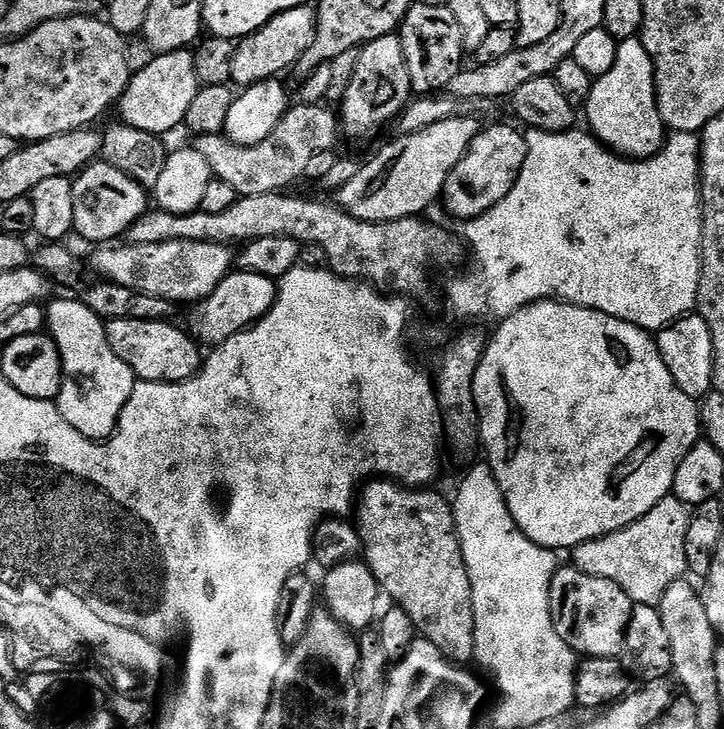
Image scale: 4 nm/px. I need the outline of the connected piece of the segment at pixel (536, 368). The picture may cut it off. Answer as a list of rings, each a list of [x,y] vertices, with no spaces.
[[[539,300],[533,304],[527,304],[525,308],[520,308],[512,316],[499,321],[497,328],[500,329],[493,336],[490,336],[490,339],[487,341],[484,357],[474,374],[474,394],[472,396],[476,400],[476,411],[480,417],[482,452],[488,455],[486,457],[486,463],[492,468],[493,476],[497,480],[498,486],[501,487],[501,492],[505,496],[506,506],[509,507],[510,514],[513,515],[516,526],[524,532],[526,538],[532,539],[540,547],[551,548],[553,550],[561,550],[560,548],[571,550],[578,547],[582,542],[593,540],[594,538],[602,538],[612,532],[617,532],[626,526],[630,526],[635,520],[642,518],[650,510],[654,510],[654,506],[658,506],[658,502],[662,502],[670,495],[672,483],[674,482],[674,474],[678,470],[678,462],[682,462],[684,455],[701,439],[700,405],[697,401],[692,400],[691,396],[684,394],[678,388],[674,380],[674,375],[670,374],[670,370],[667,369],[666,362],[662,360],[662,354],[659,353],[659,347],[649,333],[638,326],[634,326],[630,322],[622,322],[610,314],[602,314],[593,308],[583,308],[577,304],[569,304],[563,300]]]

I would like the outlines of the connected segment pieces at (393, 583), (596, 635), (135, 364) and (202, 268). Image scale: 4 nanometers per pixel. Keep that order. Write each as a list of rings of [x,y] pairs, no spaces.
[[[372,478],[363,485],[358,496],[358,511],[354,516],[360,534],[363,563],[380,583],[380,591],[388,596],[397,608],[404,608],[414,622],[417,633],[423,639],[434,642],[447,660],[461,666],[473,663],[476,655],[474,642],[474,602],[472,601],[470,576],[463,561],[462,546],[455,528],[453,505],[432,490],[405,486],[387,478]]]
[[[575,566],[557,567],[550,582],[550,610],[552,621],[572,651],[581,657],[619,657],[624,650],[626,626],[630,626],[630,614],[634,607],[631,598],[614,582],[606,578],[594,578],[582,574]]]
[[[109,320],[104,329],[110,350],[130,366],[137,381],[180,384],[183,380],[191,380],[202,367],[201,345],[168,320]]]
[[[175,240],[154,246],[127,243],[124,248],[112,247],[116,246],[97,247],[92,256],[92,264],[101,281],[126,286],[126,290],[137,296],[162,298],[177,305],[192,306],[207,301],[234,268],[234,252],[227,244]]]

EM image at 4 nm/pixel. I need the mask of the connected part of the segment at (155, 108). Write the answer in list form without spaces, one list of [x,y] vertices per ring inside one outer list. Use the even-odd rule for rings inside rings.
[[[191,51],[164,52],[151,57],[145,68],[137,67],[132,73],[126,90],[118,101],[119,119],[134,130],[146,130],[150,134],[163,137],[164,132],[172,132],[183,125],[186,110],[194,103],[194,94],[201,90],[196,57]]]

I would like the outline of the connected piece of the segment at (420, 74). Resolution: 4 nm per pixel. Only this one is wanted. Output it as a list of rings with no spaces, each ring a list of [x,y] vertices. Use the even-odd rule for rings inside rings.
[[[413,3],[400,24],[398,35],[404,51],[406,70],[410,74],[410,86],[417,97],[443,93],[450,78],[462,71],[465,63],[463,60],[466,59],[462,26],[458,26],[458,18],[454,18],[451,8]]]

